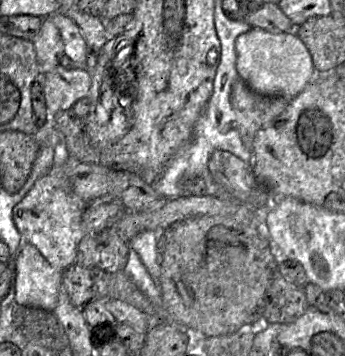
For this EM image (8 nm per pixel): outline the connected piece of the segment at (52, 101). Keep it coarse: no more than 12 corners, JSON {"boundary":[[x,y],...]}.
{"boundary":[[86,67],[41,74],[50,116],[88,94]]}

